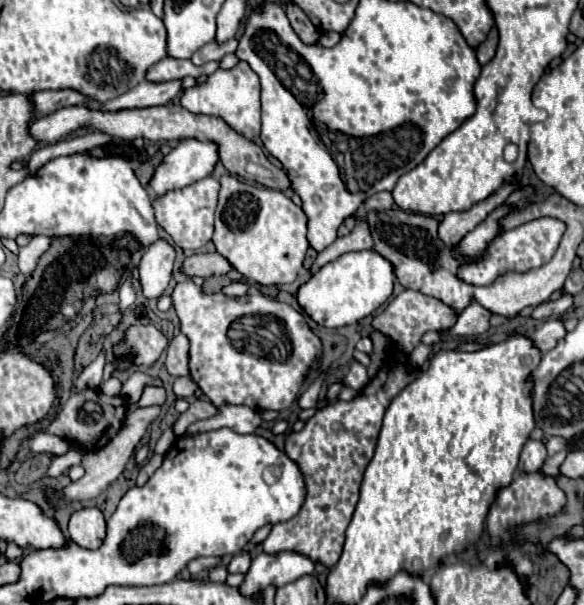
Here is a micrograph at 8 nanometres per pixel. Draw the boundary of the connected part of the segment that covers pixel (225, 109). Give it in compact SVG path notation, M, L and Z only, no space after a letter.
M239 61L237 67L223 71L217 69L213 75L207 77L207 81L199 87L185 89L181 93L181 105L191 113L203 113L203 115L217 115L225 119L235 131L245 135L247 139L259 137L261 129L261 103L259 103L259 79L249 69L247 63Z

